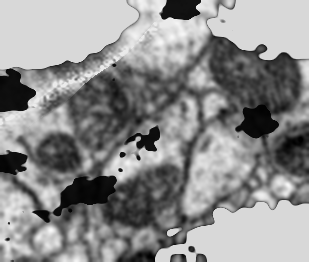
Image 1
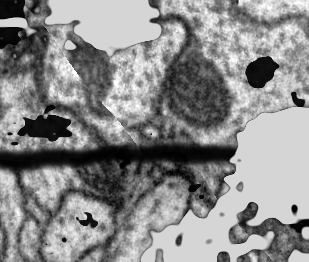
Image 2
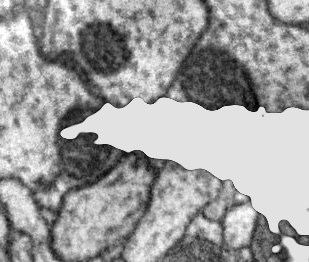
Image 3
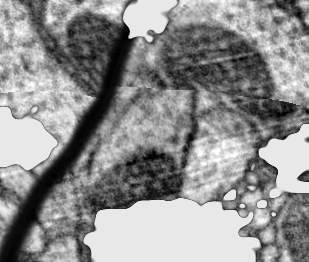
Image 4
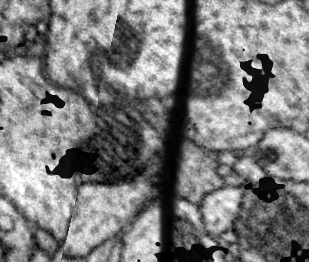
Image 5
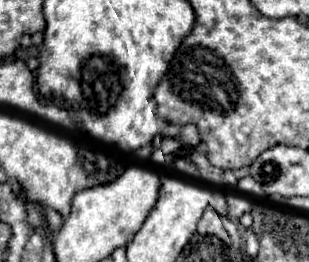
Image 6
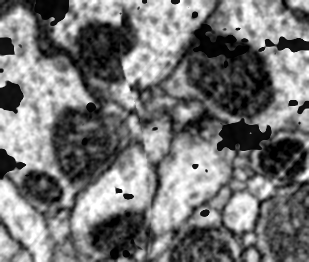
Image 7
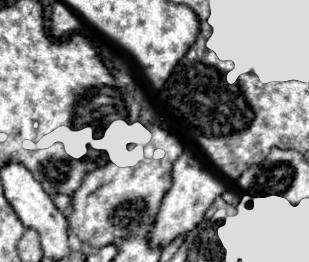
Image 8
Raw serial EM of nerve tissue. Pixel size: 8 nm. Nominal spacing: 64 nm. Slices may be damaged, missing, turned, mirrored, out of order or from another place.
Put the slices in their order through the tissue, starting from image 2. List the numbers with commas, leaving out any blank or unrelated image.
2, 5, 6, 3, 8, 7, 1, 4

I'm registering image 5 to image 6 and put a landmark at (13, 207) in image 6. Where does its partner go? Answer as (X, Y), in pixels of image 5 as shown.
(16, 224)

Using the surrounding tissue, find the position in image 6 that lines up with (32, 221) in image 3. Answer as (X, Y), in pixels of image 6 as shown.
(43, 222)

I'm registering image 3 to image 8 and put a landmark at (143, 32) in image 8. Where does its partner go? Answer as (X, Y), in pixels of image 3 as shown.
(159, 16)

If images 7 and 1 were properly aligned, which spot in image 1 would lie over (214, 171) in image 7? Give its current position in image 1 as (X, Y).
(234, 167)

